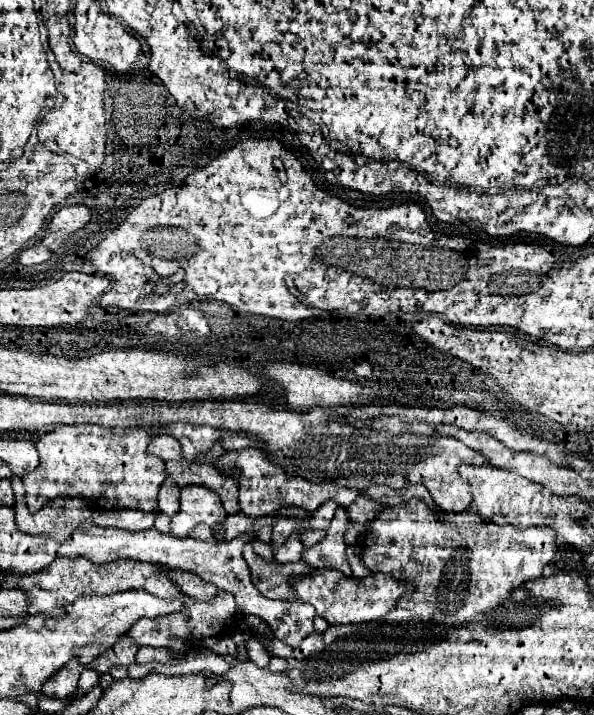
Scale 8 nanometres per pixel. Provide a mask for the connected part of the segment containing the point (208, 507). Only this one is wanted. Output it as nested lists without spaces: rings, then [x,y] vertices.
[[[184,486],[180,492],[180,510],[170,518],[172,536],[188,538],[188,534],[198,526],[218,526],[226,518],[222,500],[218,494],[204,486]]]

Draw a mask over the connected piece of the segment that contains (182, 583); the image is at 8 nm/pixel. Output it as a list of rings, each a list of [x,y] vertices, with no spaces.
[[[170,570],[170,578],[180,586],[182,592],[198,600],[210,600],[216,595],[216,588],[208,582],[202,582],[196,574],[188,574],[186,570]]]

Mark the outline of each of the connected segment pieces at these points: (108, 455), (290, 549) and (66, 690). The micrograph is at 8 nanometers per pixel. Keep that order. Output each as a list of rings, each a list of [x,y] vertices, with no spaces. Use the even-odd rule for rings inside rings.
[[[59,426],[55,431],[38,438],[36,448],[40,454],[40,464],[30,474],[22,476],[24,482],[24,500],[30,514],[38,512],[46,502],[54,498],[82,498],[92,510],[110,510],[110,508],[130,508],[152,512],[156,510],[156,496],[166,479],[165,462],[146,452],[152,440],[152,434],[144,428],[132,430],[104,430],[100,426]]]
[[[294,532],[294,534],[290,534],[290,538],[284,542],[284,546],[274,552],[274,558],[276,558],[280,564],[298,562],[298,560],[302,560],[304,550],[306,550],[306,546],[304,546],[302,540],[300,540],[300,532]]]
[[[78,658],[68,662],[58,674],[54,674],[48,682],[44,682],[44,696],[48,696],[48,698],[70,696],[78,686],[78,678],[80,678],[82,670],[84,670],[84,666]]]

